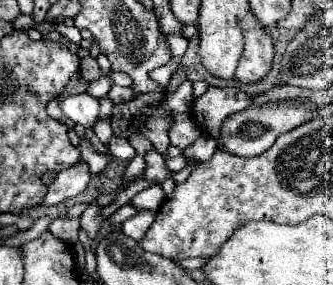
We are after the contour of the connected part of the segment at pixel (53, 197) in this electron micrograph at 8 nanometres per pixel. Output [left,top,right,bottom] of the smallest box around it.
[41,161,91,207]

